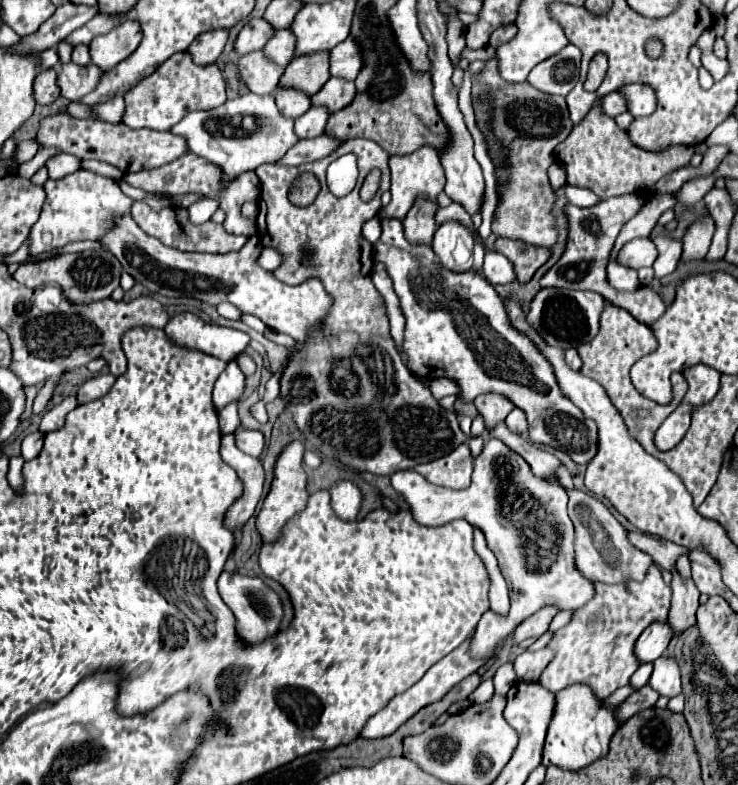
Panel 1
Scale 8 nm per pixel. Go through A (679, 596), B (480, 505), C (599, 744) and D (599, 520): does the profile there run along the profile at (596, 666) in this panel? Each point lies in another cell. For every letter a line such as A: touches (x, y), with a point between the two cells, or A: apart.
A: touches (670, 602)
B: touches (590, 599)
C: touches (588, 686)
D: touches (626, 581)

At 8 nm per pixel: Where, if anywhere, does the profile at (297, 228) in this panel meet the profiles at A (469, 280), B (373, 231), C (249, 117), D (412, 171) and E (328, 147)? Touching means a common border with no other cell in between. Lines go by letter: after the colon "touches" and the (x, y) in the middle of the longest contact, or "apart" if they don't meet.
A: touches (407, 365)
B: touches (361, 230)
C: touches (269, 163)
D: touches (389, 172)
E: touches (310, 161)

